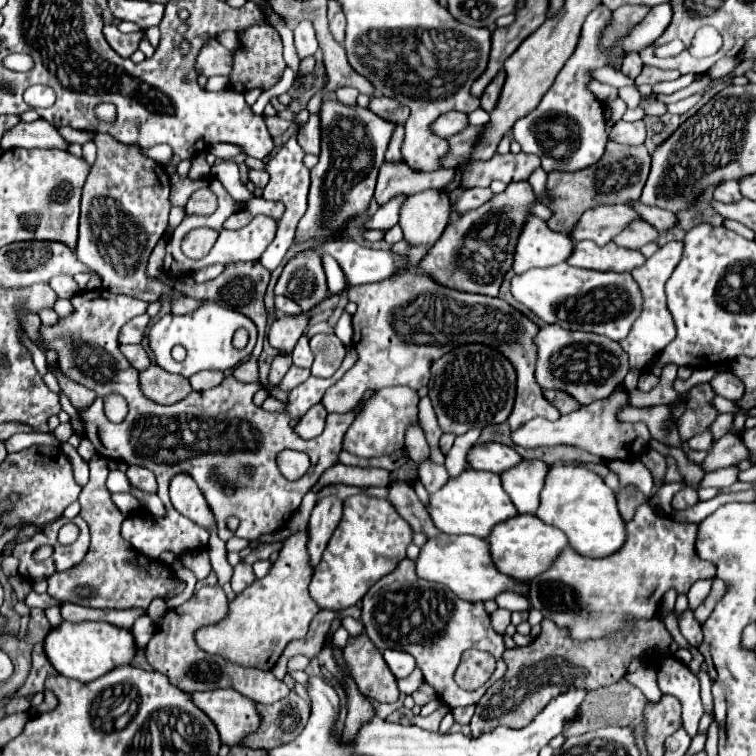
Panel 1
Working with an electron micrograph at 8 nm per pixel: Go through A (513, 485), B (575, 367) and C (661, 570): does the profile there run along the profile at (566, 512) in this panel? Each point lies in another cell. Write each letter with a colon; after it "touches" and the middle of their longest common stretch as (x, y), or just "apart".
A: touches (541, 490)
B: apart
C: touches (602, 556)

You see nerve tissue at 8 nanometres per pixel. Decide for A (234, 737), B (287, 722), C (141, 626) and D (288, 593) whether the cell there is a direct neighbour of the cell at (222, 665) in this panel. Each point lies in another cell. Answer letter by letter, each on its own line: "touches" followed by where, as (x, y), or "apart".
A: touches (226, 688)
B: touches (275, 702)
C: touches (152, 635)
D: touches (223, 656)

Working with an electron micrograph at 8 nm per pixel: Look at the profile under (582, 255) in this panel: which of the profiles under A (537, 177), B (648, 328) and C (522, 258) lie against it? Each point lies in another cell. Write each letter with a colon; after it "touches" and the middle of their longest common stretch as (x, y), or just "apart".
A: apart
B: touches (639, 265)
C: touches (571, 253)

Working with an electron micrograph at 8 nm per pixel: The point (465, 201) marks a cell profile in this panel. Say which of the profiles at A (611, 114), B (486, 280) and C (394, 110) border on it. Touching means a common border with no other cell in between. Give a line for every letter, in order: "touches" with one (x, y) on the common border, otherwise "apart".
A: apart
B: touches (474, 208)
C: apart

